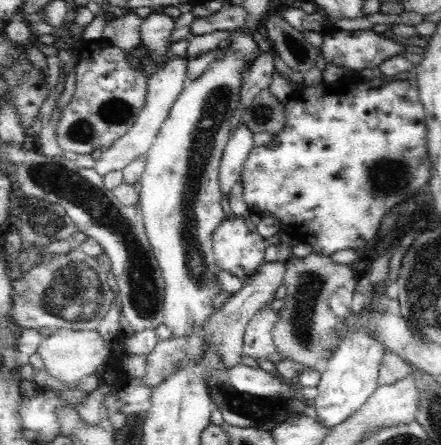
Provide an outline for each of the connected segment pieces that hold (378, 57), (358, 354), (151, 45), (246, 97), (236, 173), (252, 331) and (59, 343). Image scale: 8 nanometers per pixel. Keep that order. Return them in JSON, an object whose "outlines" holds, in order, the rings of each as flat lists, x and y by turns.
{"outlines":[[[329,26,322,32,322,36,323,43,318,52,321,53,326,64,338,65,342,70,351,69,353,73,361,72,366,68,376,71,379,65,385,62,384,60,398,57,406,50,400,42,384,37,373,30,350,32]],[[353,329,328,361,326,369,321,373,317,384,318,395,314,399,315,419,318,425,332,428,345,422,357,412,378,388,379,366,386,352,386,347,376,339,368,329]],[[159,9,151,12,140,25,141,44,147,50,150,63,158,65,158,69,162,69,172,57,170,36,174,26,175,20]],[[270,53,254,58,240,90,240,108,247,109,261,90,269,88,274,72,275,62]],[[241,121,237,127,232,128,228,136,228,142,224,146,220,166,218,168,218,181,222,197,229,196,234,183,241,178,241,170,248,154,254,148,252,132]],[[270,303,260,308,247,324,243,339,243,356,254,360,268,360,276,366,280,360,286,360,274,345,273,326,282,316,281,311,272,309]],[[56,329,47,337,43,337,37,349,40,358,50,376,58,378,65,385,71,386,85,376,98,373,109,353,108,344,97,330,74,331,71,329]]]}

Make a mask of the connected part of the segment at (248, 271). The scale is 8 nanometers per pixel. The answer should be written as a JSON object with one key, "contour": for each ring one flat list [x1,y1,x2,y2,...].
{"contour":[[224,217,214,230,213,253,220,270,226,270,241,280,250,278,264,260,265,238,248,229,246,219]]}

